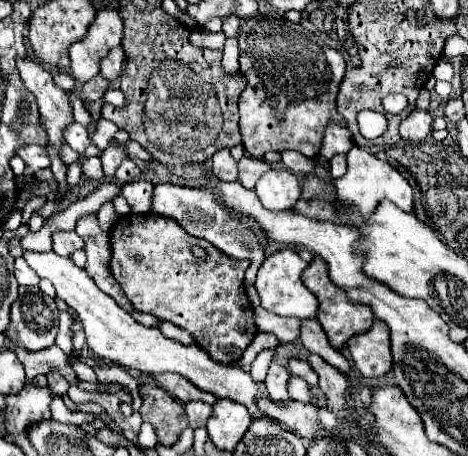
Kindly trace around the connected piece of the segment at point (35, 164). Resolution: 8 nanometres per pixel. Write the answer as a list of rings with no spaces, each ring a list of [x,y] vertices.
[[[26,145],[22,149],[16,151],[16,155],[20,155],[26,163],[26,173],[22,177],[18,177],[18,187],[24,187],[26,181],[40,169],[46,169],[50,167],[50,157],[46,153],[46,147],[40,147],[40,145]]]

